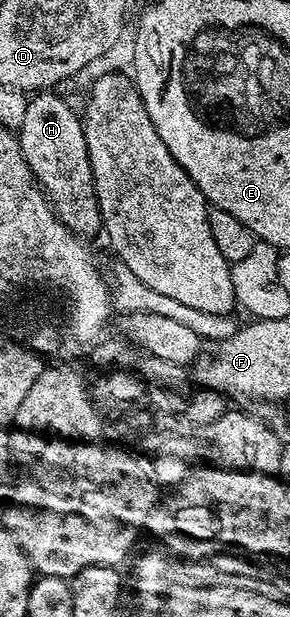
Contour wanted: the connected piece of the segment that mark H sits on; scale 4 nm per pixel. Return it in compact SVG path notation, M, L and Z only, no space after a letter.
M38 92L27 101L24 108L24 124L16 132L16 137L24 160L34 174L42 193L46 195L54 214L63 225L83 240L90 240L94 233L102 230L102 217L96 200L96 188L92 180L92 164L88 160L88 144L84 140L84 128L79 111L73 110L58 92Z

